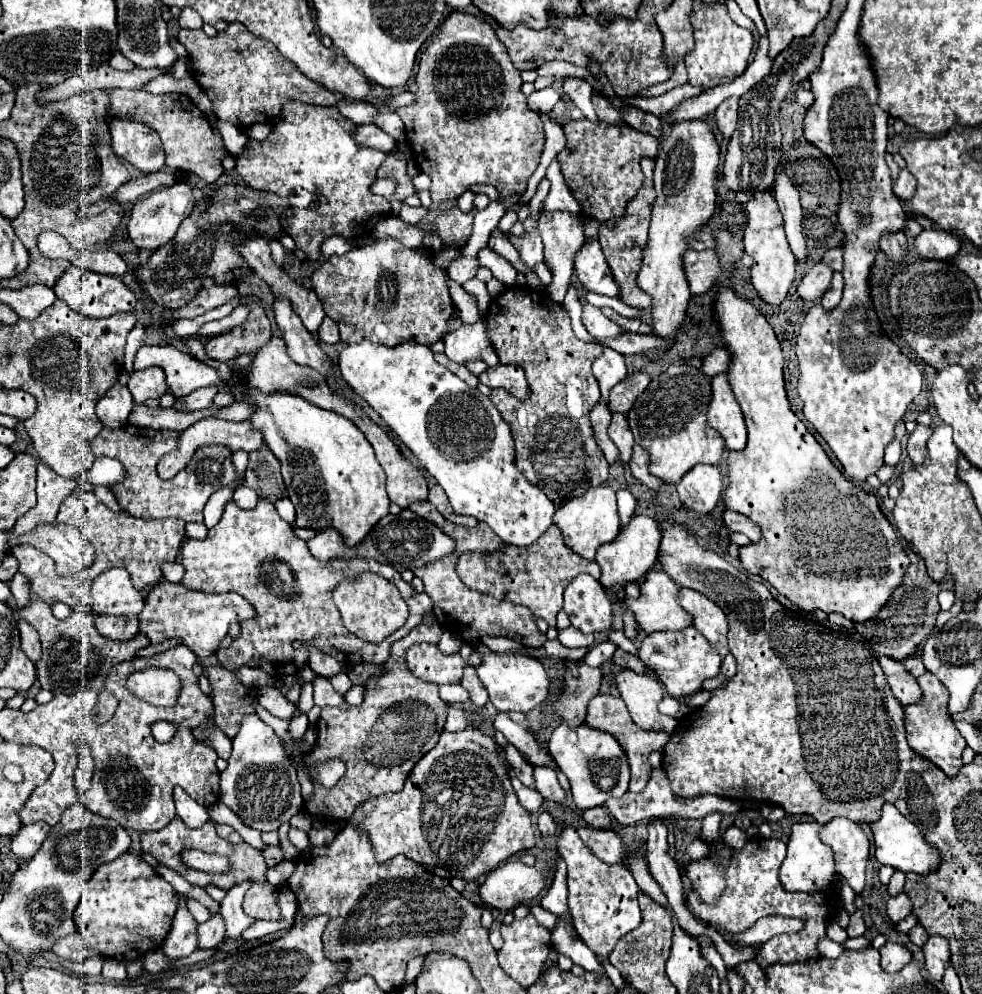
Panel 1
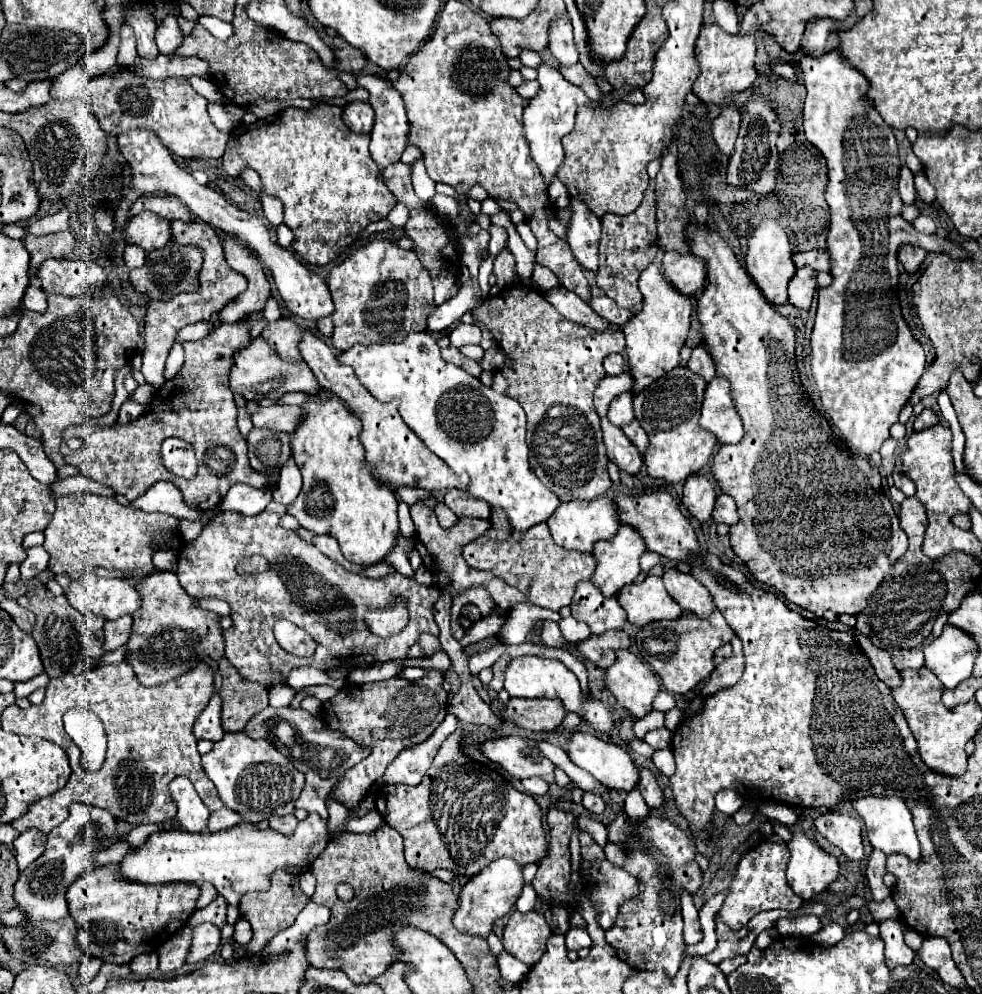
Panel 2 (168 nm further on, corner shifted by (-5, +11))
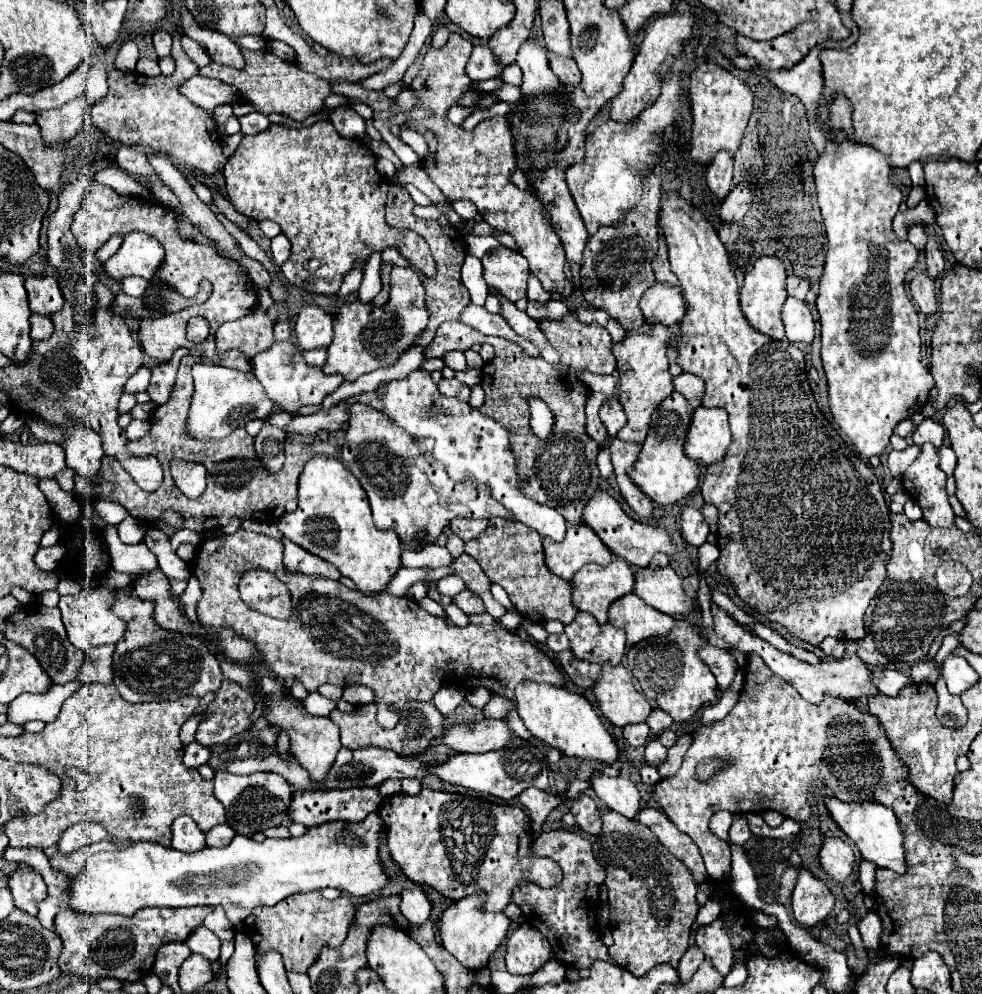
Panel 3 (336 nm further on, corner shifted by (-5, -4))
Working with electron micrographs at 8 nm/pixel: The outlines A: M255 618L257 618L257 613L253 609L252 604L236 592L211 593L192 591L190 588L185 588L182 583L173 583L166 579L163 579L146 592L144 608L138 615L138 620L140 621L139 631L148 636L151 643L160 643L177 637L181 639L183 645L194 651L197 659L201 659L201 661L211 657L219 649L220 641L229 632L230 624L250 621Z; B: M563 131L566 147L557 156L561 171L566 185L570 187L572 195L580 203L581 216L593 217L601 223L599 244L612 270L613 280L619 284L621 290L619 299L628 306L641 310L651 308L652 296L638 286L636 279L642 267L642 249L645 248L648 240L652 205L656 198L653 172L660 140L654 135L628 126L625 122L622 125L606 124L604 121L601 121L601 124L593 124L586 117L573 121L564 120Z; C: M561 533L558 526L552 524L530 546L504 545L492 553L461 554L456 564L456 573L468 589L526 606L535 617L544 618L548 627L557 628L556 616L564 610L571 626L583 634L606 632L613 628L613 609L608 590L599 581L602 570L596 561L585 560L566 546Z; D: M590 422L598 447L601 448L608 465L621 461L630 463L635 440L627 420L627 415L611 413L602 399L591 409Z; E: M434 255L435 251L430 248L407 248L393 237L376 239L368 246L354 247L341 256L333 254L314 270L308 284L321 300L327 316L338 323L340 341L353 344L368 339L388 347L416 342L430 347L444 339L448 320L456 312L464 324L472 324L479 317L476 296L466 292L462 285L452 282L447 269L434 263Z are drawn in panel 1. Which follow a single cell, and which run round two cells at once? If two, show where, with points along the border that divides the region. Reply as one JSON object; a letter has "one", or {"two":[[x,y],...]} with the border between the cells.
{"A":"one","B":{"two":[[654,158],[645,156],[640,161],[643,182],[627,202],[623,213],[600,222]]},"C":{"two":[[598,580],[589,573],[581,572],[576,575],[563,589],[563,609]]},"D":{"two":[[613,413],[607,433],[617,449],[619,459]]},"E":{"two":[[451,281],[448,284],[448,289],[456,311]]}}

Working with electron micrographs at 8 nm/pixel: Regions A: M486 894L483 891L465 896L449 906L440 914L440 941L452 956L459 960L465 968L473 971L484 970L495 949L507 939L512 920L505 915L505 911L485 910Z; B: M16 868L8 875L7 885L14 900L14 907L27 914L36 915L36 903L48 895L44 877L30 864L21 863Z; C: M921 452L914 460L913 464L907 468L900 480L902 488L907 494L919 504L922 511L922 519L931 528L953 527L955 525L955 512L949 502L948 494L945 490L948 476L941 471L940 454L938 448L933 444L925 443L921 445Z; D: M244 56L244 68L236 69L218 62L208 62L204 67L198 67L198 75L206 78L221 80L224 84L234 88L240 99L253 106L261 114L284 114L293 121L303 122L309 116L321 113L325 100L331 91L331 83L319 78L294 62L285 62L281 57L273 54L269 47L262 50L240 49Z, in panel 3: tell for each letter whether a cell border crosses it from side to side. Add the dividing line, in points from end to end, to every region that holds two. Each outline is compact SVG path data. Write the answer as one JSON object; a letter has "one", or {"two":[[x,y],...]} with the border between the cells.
{"A":"one","B":"one","C":"one","D":"one"}

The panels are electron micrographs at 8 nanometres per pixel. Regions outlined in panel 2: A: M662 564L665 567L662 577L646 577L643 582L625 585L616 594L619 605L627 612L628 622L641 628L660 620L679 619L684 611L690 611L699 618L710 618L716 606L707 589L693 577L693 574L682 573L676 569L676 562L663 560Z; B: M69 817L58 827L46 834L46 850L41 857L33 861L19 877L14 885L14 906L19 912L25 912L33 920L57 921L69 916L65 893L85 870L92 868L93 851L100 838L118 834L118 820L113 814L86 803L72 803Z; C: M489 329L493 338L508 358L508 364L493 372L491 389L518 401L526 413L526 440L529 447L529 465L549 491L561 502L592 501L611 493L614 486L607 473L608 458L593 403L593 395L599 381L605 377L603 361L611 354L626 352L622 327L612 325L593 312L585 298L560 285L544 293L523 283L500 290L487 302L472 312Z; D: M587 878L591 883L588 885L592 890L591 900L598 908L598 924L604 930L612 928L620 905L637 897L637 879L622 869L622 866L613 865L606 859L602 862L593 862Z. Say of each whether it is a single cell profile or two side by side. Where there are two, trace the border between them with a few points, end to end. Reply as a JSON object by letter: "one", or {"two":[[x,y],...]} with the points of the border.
{"A":{"two":[[662,577],[664,589],[684,610]]},"B":"one","C":{"two":[[543,293],[545,299],[562,316],[576,323],[597,329],[610,325]]},"D":"one"}

